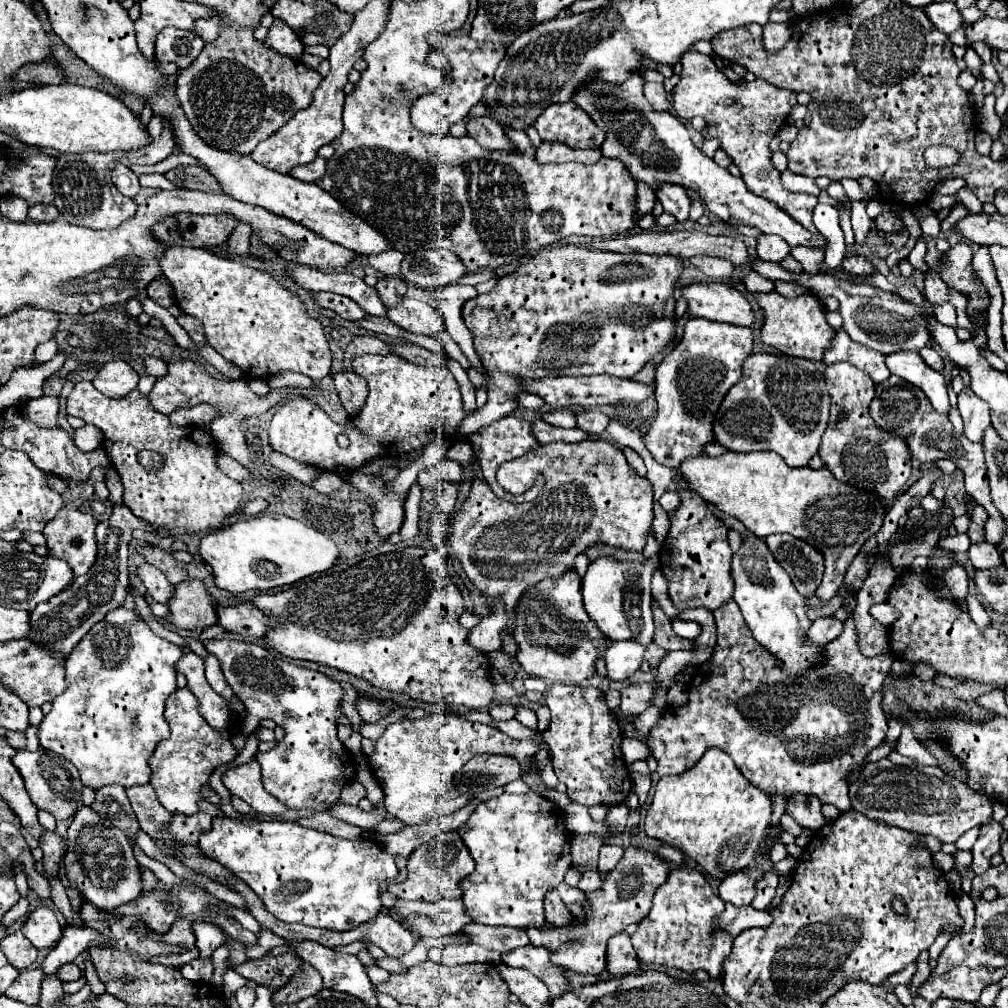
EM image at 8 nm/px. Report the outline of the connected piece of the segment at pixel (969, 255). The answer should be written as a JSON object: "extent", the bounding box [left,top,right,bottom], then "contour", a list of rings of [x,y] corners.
{"extent":[941,243,991,325],"contour":[[[957,243],[949,251],[943,253],[941,261],[941,279],[947,283],[947,287],[957,289],[967,297],[967,319],[979,325],[987,323],[987,307],[991,303],[989,291],[981,283],[979,275],[975,273],[971,261],[973,261],[973,249],[967,243]]]}

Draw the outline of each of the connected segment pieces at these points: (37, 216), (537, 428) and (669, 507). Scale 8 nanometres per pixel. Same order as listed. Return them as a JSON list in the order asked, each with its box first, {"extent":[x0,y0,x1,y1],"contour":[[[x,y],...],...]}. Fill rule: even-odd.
[{"extent":[29,205,59,223],"contour":[[[35,205],[29,209],[29,219],[37,221],[37,223],[55,221],[57,217],[59,217],[59,211],[55,205]]]},{"extent":[531,421,587,443],"contour":[[[535,421],[533,423],[533,429],[531,429],[533,437],[539,441],[539,443],[553,443],[553,441],[583,441],[587,439],[587,435],[581,431],[581,429],[561,429],[561,427],[553,427],[545,421]]]},{"extent":[659,491,681,511],"contour":[[[665,491],[665,493],[661,495],[659,503],[661,503],[661,507],[663,507],[665,511],[673,511],[673,509],[679,507],[681,499],[679,499],[679,493],[677,493],[677,491]]]}]

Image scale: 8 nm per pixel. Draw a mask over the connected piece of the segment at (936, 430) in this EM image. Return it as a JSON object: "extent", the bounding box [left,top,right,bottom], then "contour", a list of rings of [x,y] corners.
{"extent":[871,375,995,511],"contour":[[[891,375],[887,381],[877,385],[875,399],[871,401],[871,417],[875,419],[877,425],[897,431],[907,441],[913,459],[917,459],[921,463],[929,463],[939,457],[951,459],[957,467],[963,469],[965,489],[977,501],[977,505],[985,507],[985,511],[995,509],[993,501],[991,501],[991,493],[989,493],[987,467],[985,467],[985,459],[983,459],[983,445],[973,443],[973,441],[969,441],[969,445],[961,443],[961,437],[955,435],[949,417],[933,411],[933,405],[929,403],[927,395],[919,387],[913,387],[905,379]]]}

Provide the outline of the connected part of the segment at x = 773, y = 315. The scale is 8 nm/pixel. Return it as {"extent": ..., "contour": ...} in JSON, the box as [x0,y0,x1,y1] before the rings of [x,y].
{"extent":[755,291,835,361],"contour":[[[777,291],[757,293],[755,299],[763,309],[763,327],[759,333],[761,343],[791,357],[821,361],[825,347],[835,335],[835,329],[825,321],[825,305],[821,305],[815,297],[817,295],[813,295],[811,291],[805,291],[805,295],[799,295],[795,299],[785,299]]]}

